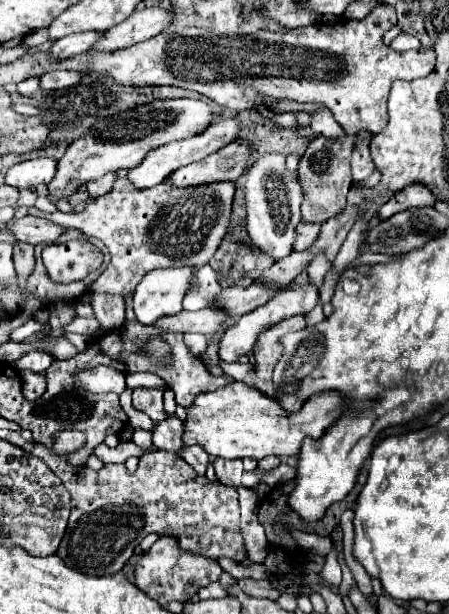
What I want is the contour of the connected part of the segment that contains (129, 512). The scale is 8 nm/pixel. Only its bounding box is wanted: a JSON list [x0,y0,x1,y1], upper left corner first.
[28,429,246,575]

